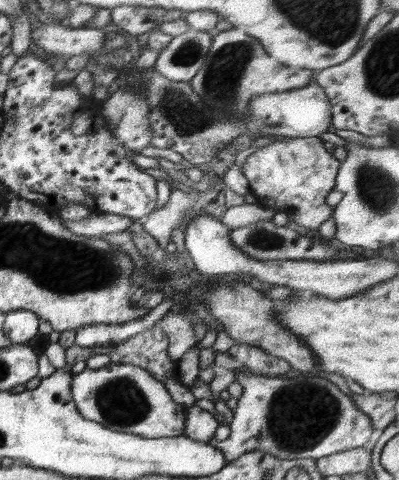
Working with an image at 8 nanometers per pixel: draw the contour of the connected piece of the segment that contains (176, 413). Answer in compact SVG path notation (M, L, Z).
M107 365L91 370L85 368L71 379L72 401L77 413L88 421L96 421L116 432L137 434L146 438L175 437L184 434L184 413L187 408L174 402L170 393L152 374L133 365Z

